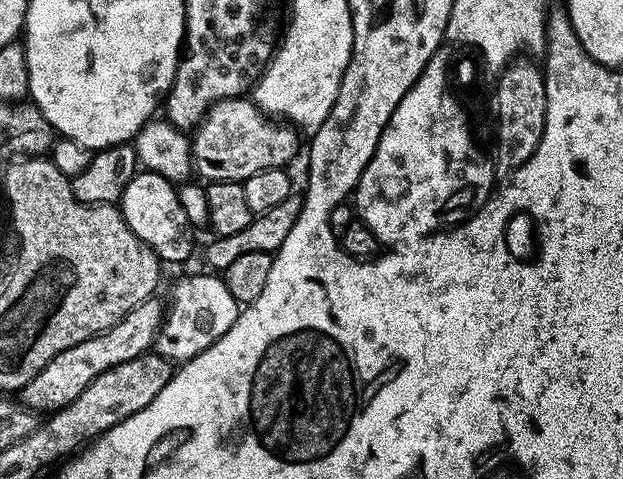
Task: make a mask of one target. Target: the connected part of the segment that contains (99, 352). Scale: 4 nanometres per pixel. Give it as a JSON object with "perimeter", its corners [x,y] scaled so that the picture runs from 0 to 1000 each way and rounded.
{"perimeter":[[[246,618],[231,630],[223,630],[194,672],[185,672],[175,689],[167,689],[162,697],[152,697],[149,706],[140,706],[93,735],[87,752],[80,752],[80,760],[74,760],[74,768],[67,768],[61,785],[55,785],[55,793],[43,797],[29,816],[30,837],[53,860],[98,856],[119,835],[125,835],[125,827],[132,827],[136,810],[172,772],[189,768],[205,752],[239,737],[246,729],[250,699],[257,695],[257,674],[263,670],[266,639],[254,624],[255,620]]]}

